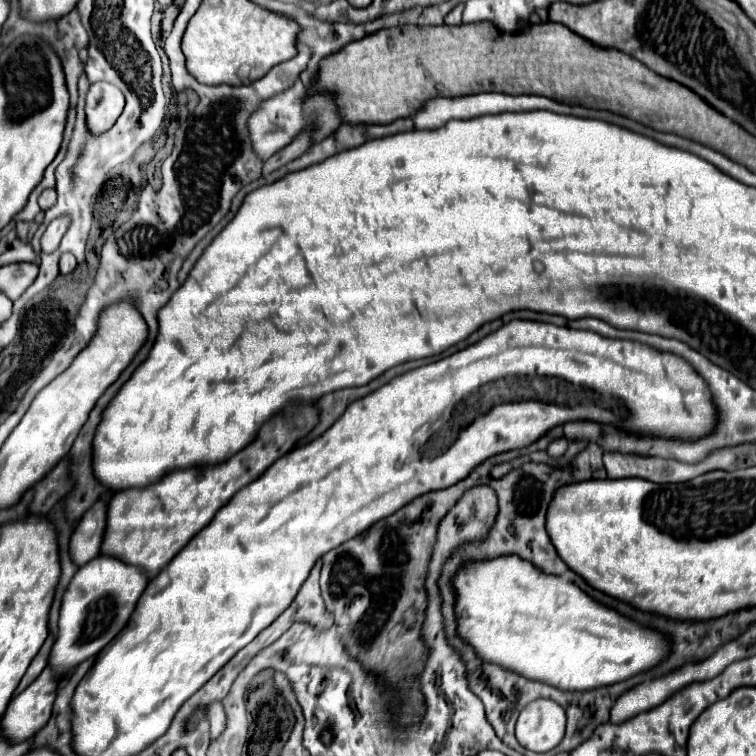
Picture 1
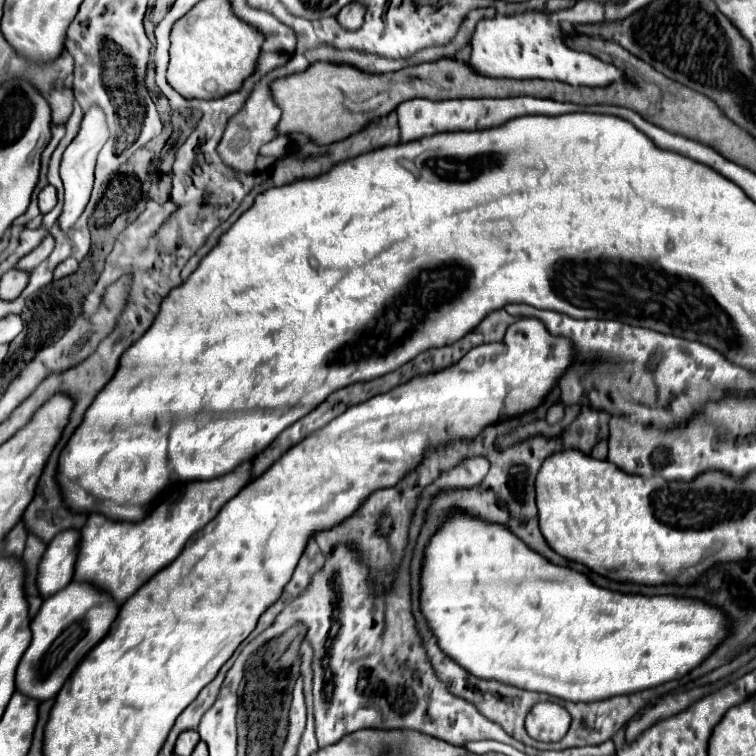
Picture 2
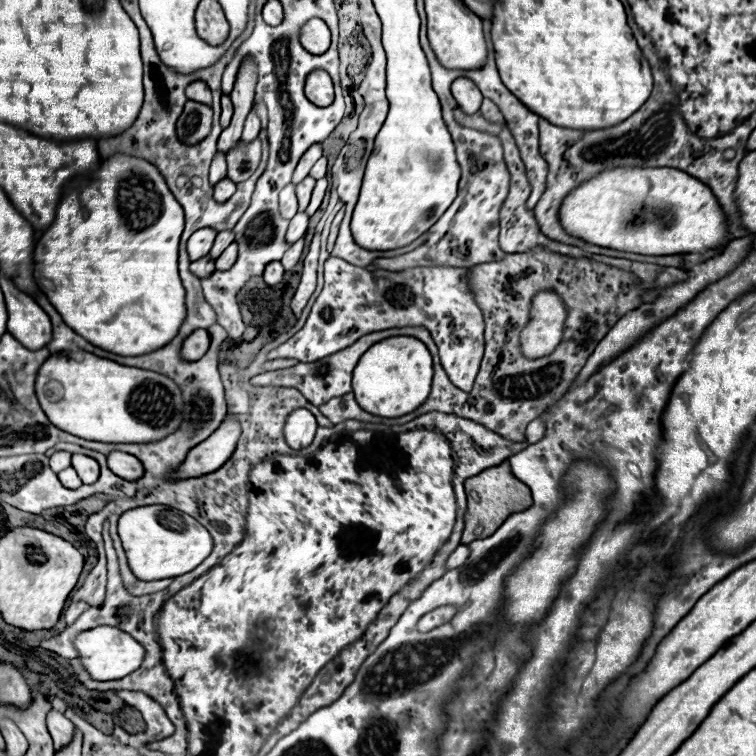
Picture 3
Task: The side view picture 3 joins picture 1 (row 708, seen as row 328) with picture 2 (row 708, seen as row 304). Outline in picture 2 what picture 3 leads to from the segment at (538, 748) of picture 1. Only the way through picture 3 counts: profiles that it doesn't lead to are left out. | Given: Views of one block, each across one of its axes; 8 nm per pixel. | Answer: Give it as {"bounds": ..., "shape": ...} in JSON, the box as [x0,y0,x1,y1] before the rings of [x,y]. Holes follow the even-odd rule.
{"bounds":[526,702,570,742],"shape":[[[538,702],[526,716],[526,732],[540,742],[558,742],[570,728],[570,714],[554,702]]]}

